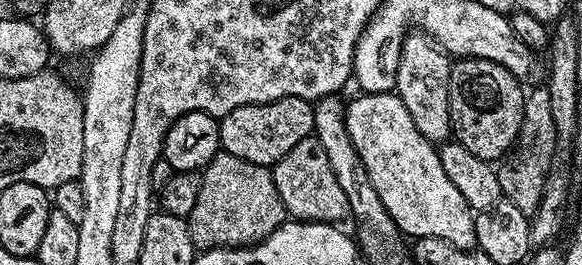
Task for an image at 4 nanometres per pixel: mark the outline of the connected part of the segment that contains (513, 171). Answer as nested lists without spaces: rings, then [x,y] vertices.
[[[545,84],[535,85],[525,91],[524,120],[520,124],[518,139],[514,141],[509,154],[497,163],[496,169],[502,197],[505,201],[516,204],[520,212],[533,216],[540,208],[544,196],[545,184],[555,169],[554,154],[559,153],[555,121],[551,115],[551,101]]]

